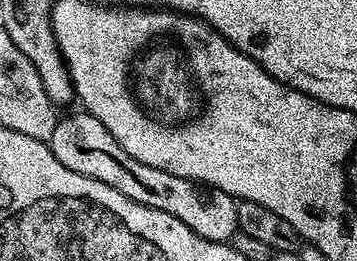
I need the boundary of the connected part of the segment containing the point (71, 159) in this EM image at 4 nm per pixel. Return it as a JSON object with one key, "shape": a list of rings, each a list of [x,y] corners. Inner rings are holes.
{"shape":[[[86,113],[67,115],[64,119],[62,116],[56,122],[49,146],[57,161],[65,165],[65,169],[73,169],[73,173],[93,177],[117,189],[117,193],[125,193],[125,197],[141,205],[173,213],[177,221],[185,221],[185,225],[189,225],[193,233],[209,241],[228,242],[239,230],[237,201],[233,196],[216,187],[205,187],[192,179],[153,169],[153,165],[141,165],[141,161],[129,157],[129,153],[125,153],[125,149],[117,145],[117,137],[113,137],[113,133],[109,133],[109,129],[105,129],[105,125],[97,121],[97,117]]]}

